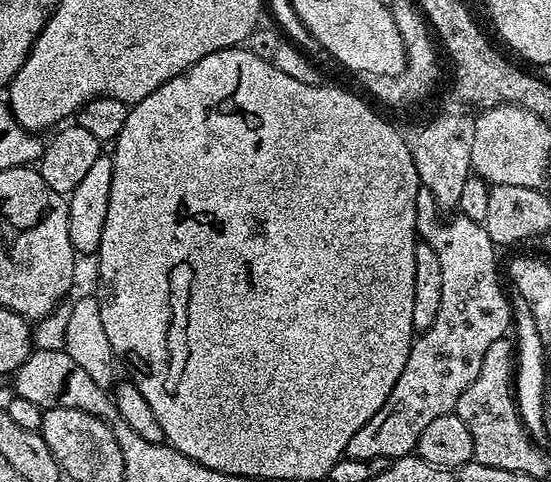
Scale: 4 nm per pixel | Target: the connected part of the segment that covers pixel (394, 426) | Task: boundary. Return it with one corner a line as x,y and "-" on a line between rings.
426,187
417,191
417,199
413,203
413,228
433,251
441,259
441,307
437,307
437,319
433,327
429,327
423,333
418,334
411,342
409,359
405,359
405,368
401,370
397,383
393,383
393,391
389,391
389,399
381,403
381,411
349,439
349,447
346,456
353,459
369,461
381,456
391,458
409,457
418,450
421,431
433,423
433,419
441,419
441,415
453,413
457,407
457,399
477,379
477,371
481,371
481,362
485,359
485,351
489,351
492,343
497,339
508,336
507,328
511,325
511,305
503,294
503,285
499,282
501,277
501,265
495,262
497,246
489,235
486,224
482,221
474,221
462,215
451,215
446,221
439,204
433,199
433,195

